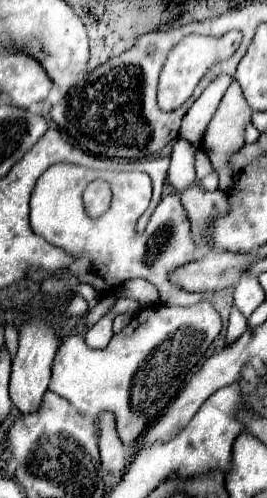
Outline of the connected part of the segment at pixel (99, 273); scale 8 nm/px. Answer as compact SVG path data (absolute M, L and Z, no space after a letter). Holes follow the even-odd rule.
M59 163L49 167L37 181L33 197L31 197L31 229L41 235L47 243L67 251L73 257L71 267L67 267L67 277L57 279L49 277L41 283L41 291L45 295L53 295L55 299L73 297L75 283L89 283L93 289L107 291L117 289L129 279L147 279L153 283L159 293L161 301L169 306L188 307L203 299L202 293L191 293L183 287L169 281L169 273L181 265L193 261L195 243L191 239L191 225L187 213L183 211L183 203L179 193L165 195L153 217L149 219L143 233L137 231L137 219L147 209L147 201L151 199L151 179L145 173L135 171L129 173L113 173L113 171L95 171L85 169L79 165ZM103 177L111 183L113 201L107 213L97 219L91 219L83 207L83 191L93 181ZM75 279L75 281L69 281Z

